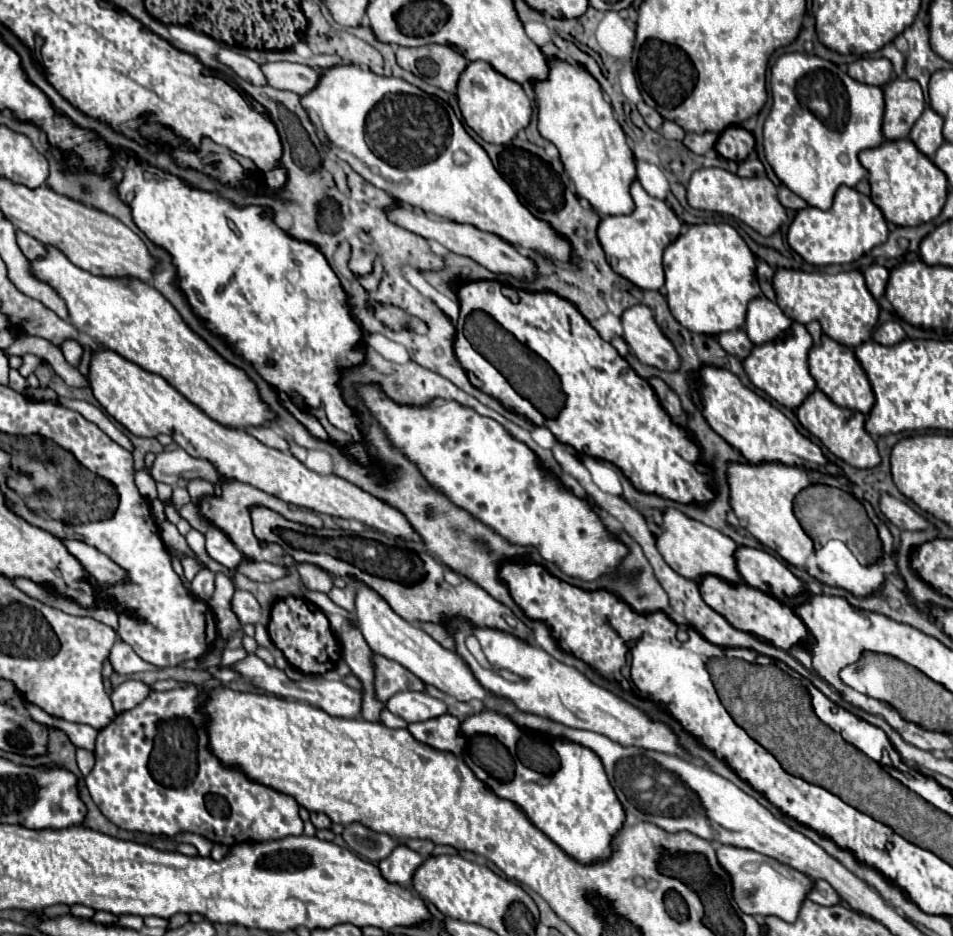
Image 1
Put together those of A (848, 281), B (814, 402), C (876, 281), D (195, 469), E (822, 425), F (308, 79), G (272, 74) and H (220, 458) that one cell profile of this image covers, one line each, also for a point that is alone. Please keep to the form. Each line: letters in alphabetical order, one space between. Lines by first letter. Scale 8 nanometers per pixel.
A
B E
C
D
F G
H

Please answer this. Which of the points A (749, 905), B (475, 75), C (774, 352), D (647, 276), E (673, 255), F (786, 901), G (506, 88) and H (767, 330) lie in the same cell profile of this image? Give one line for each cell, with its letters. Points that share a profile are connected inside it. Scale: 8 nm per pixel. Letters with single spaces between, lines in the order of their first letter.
A F
B G
C
D
E
H

